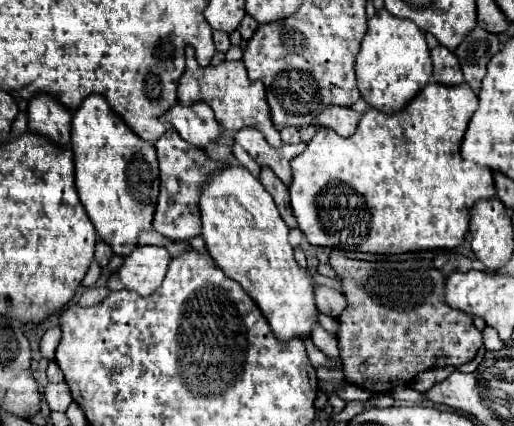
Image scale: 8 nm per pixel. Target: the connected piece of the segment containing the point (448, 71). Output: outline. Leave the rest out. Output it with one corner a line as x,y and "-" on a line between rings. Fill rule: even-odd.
435,46
431,50
431,60
433,60
433,80
439,84
447,84
447,86
455,86
455,84
463,84
463,74
461,74
461,66
457,56
445,48
445,46

